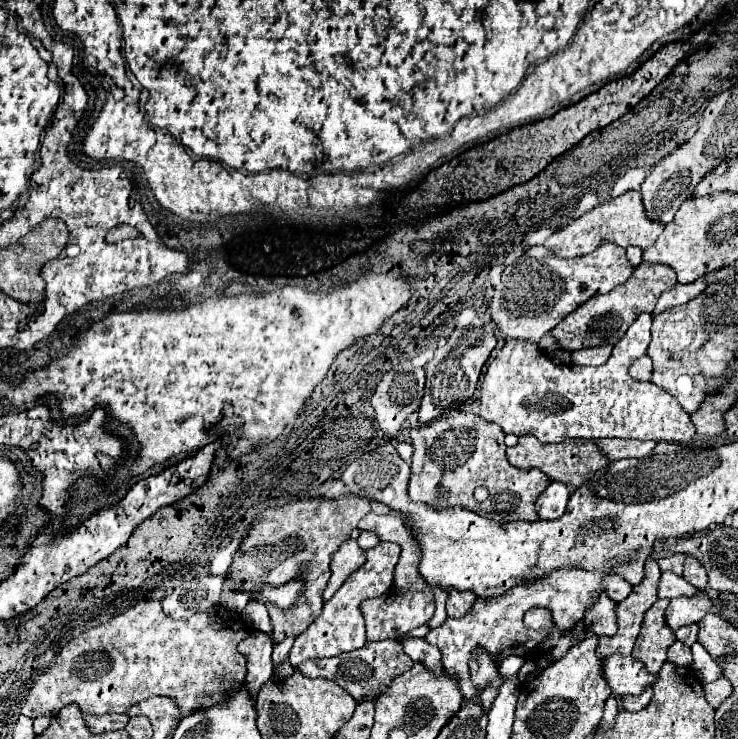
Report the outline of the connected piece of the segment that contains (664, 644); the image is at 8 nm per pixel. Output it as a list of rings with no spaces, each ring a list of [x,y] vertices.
[[[657,600],[643,618],[639,638],[633,648],[633,656],[643,660],[649,672],[659,672],[661,666],[667,662],[667,650],[675,642],[675,632],[667,626],[665,610],[669,600]]]

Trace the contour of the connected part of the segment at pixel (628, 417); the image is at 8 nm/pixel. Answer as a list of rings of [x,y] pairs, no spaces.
[[[641,314],[625,336],[615,344],[611,358],[603,366],[575,366],[553,362],[553,358],[527,340],[509,340],[489,362],[479,396],[479,416],[487,422],[501,426],[505,434],[525,436],[533,434],[539,442],[563,442],[565,438],[623,438],[623,440],[655,440],[655,442],[687,442],[695,434],[691,416],[681,404],[663,388],[653,382],[639,382],[629,376],[631,360],[641,358],[647,352],[651,340],[651,316]]]

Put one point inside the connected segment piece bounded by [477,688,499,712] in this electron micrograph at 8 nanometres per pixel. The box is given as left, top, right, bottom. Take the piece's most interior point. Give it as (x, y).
(486, 699)

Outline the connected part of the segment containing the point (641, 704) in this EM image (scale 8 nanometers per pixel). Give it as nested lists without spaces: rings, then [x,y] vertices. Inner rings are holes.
[[[645,690],[641,696],[623,696],[621,698],[621,708],[629,710],[629,712],[637,712],[643,710],[653,698],[653,690]]]

